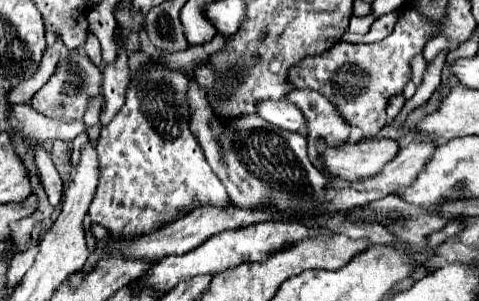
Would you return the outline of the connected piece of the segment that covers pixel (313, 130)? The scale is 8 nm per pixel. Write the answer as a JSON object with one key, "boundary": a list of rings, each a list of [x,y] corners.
{"boundary":[[[294,90],[294,94],[290,94],[288,100],[300,106],[300,110],[306,116],[308,132],[310,132],[308,154],[314,164],[318,164],[318,152],[314,150],[314,138],[326,138],[330,146],[334,146],[334,142],[348,140],[350,126],[340,114],[340,110],[328,98],[312,90]]]}

